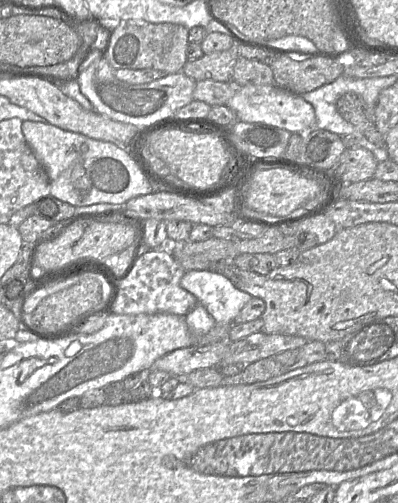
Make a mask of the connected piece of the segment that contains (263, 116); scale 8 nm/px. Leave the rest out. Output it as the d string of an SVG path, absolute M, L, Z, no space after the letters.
M275 84L239 87L237 93L227 101L226 106L236 114L239 121L266 124L285 129L290 133L305 133L315 126L312 105L301 95L281 89Z

